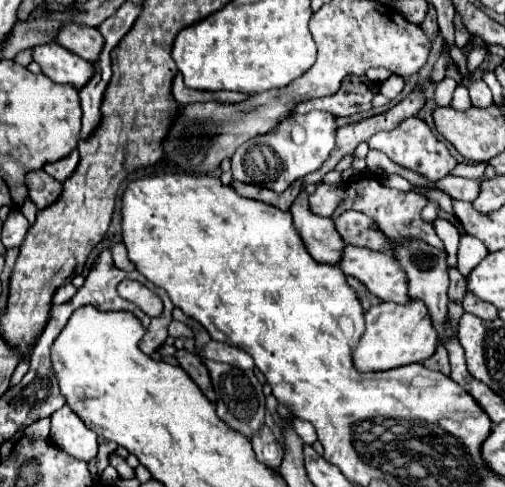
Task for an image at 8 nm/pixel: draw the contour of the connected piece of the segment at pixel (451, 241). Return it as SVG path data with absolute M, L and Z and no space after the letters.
M436 218L434 220L434 228L436 228L436 234L440 236L440 240L444 242L444 246L446 246L446 252L448 252L447 263L450 268L454 268L457 266L457 250L458 250L458 230L456 230L456 226L450 222L450 220L446 220L446 218Z

